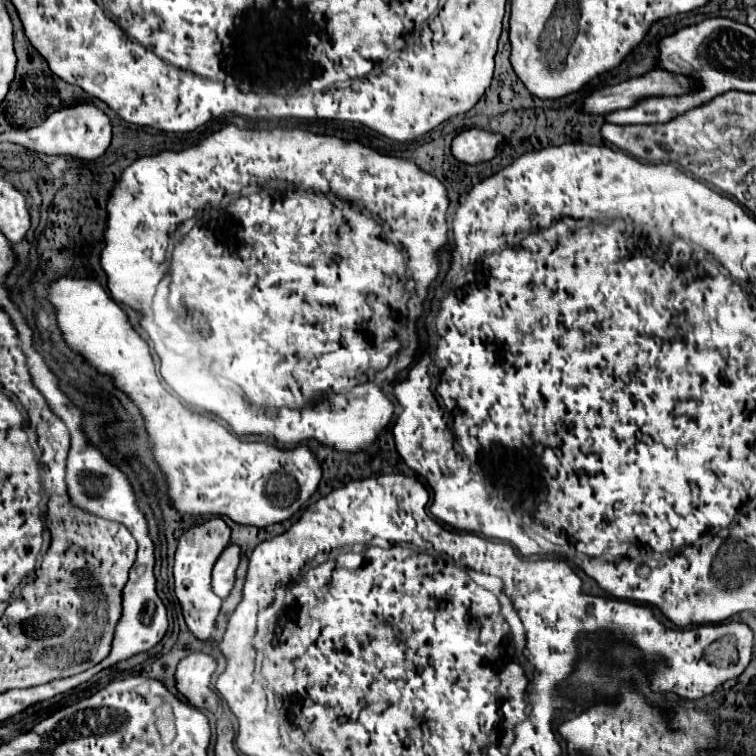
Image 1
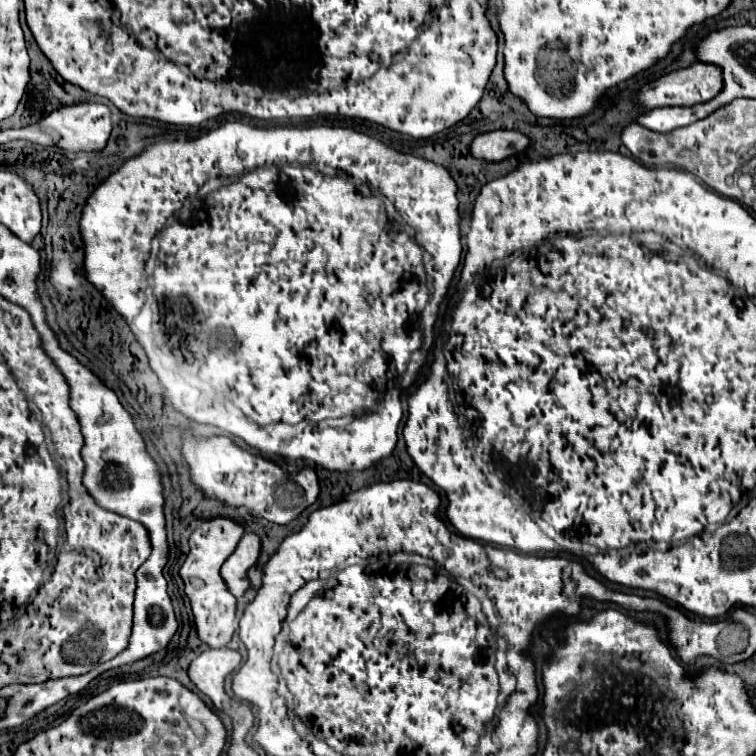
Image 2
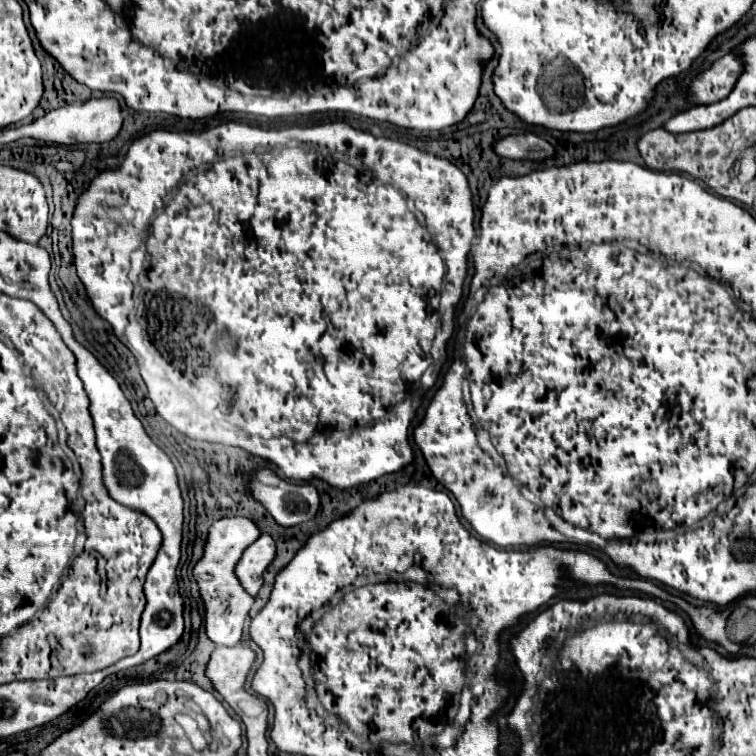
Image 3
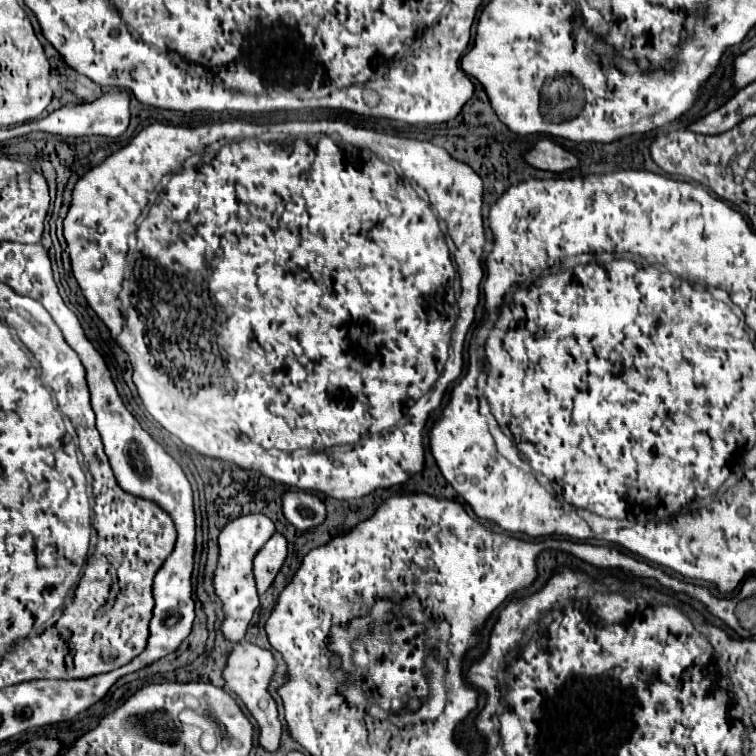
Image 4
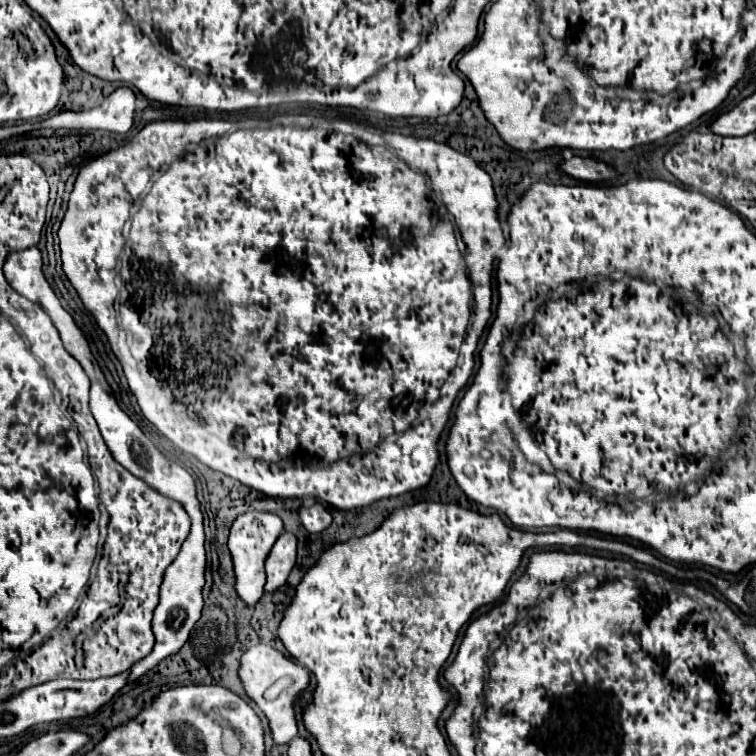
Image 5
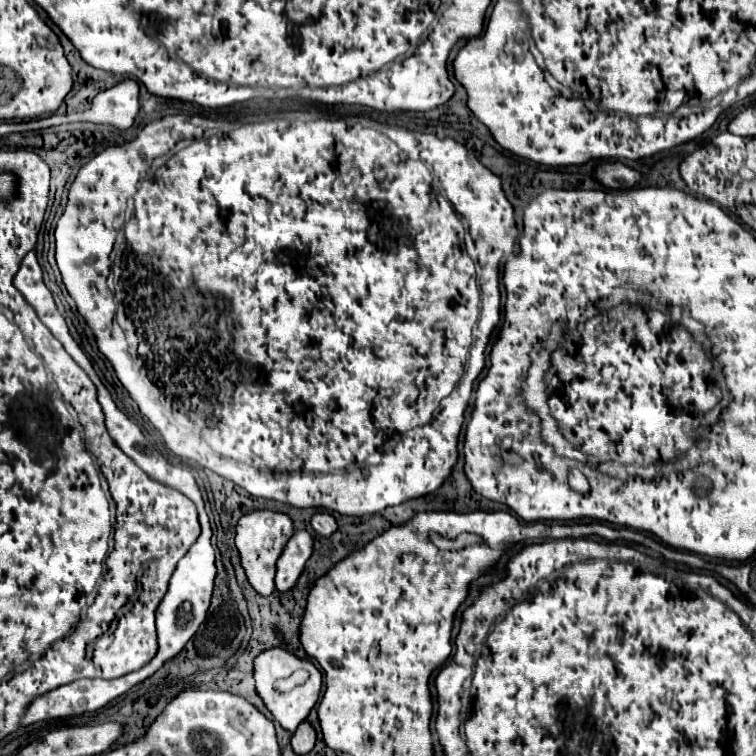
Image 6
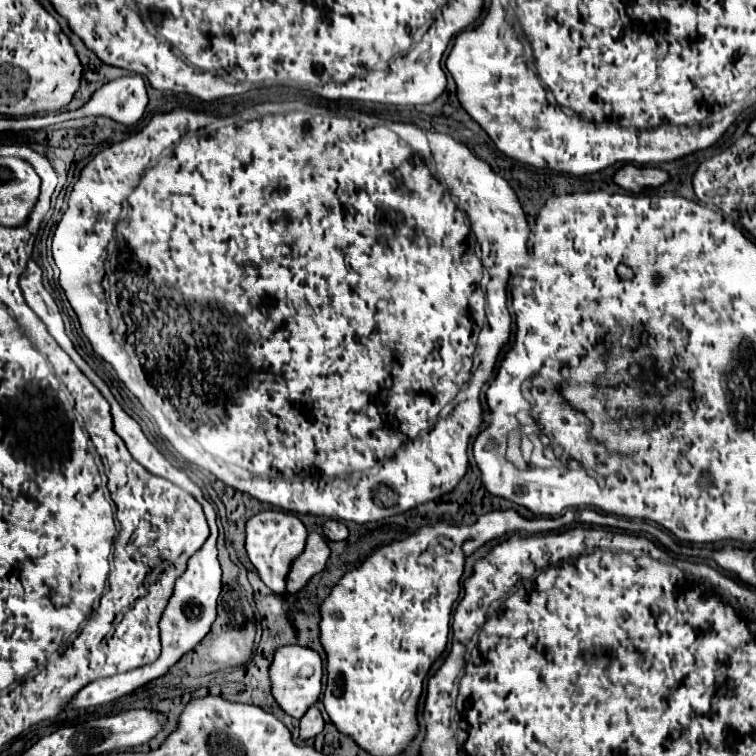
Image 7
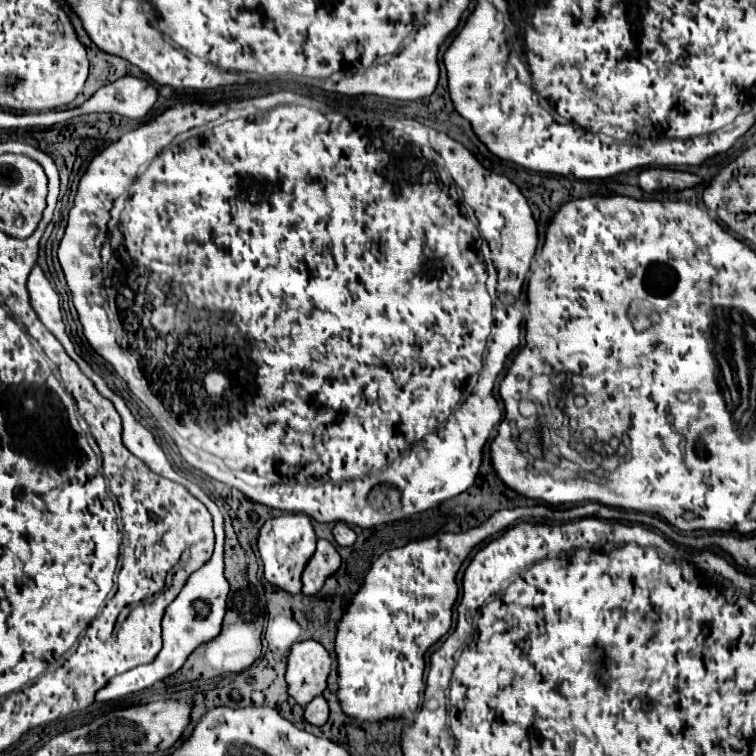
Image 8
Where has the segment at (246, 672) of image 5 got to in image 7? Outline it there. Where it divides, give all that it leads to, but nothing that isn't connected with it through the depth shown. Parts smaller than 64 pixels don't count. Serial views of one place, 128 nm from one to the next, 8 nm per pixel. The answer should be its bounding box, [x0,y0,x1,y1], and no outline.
[270,646,322,718]

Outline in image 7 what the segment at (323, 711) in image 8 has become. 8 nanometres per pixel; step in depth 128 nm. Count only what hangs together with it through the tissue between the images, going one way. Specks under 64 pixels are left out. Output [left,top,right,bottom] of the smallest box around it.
[300,706,324,738]

